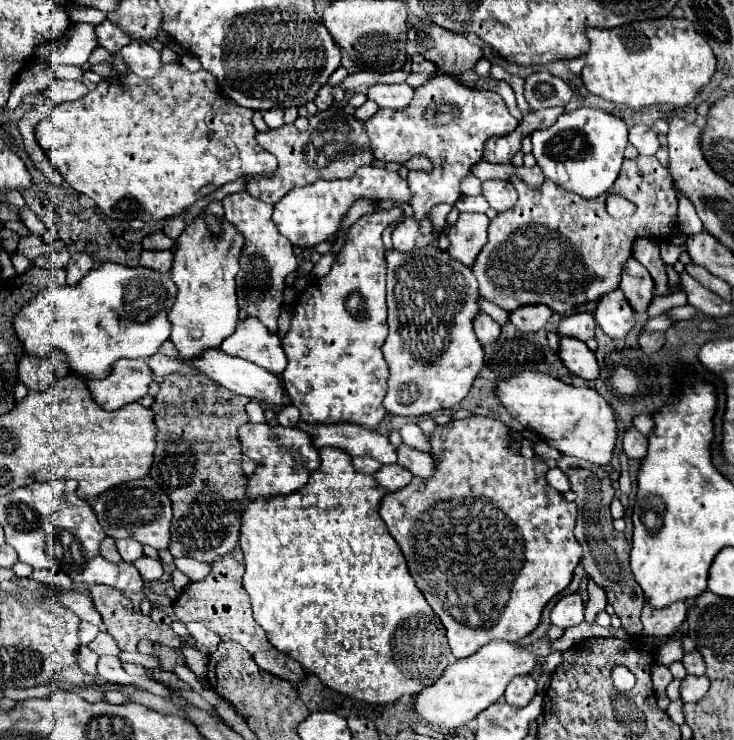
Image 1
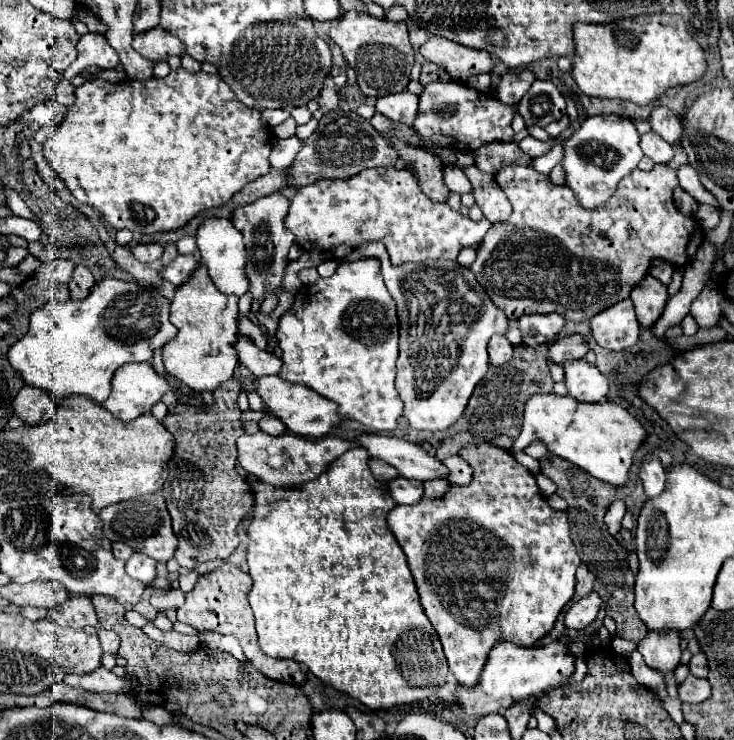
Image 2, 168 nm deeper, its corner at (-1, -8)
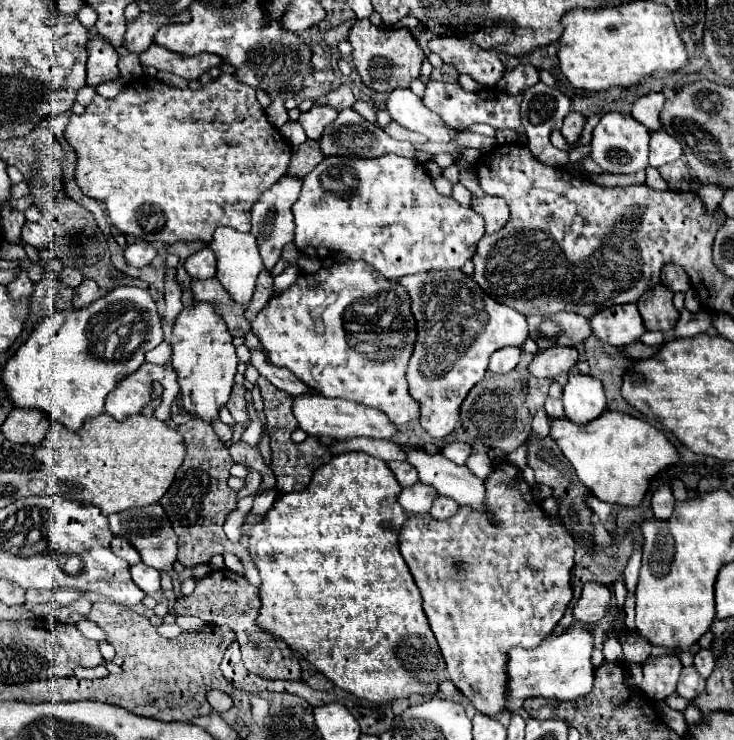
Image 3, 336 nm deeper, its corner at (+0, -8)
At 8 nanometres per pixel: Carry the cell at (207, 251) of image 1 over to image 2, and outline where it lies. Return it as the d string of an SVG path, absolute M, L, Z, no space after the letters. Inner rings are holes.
M200 265L188 283L178 287L170 305L170 321L174 327L178 327L178 335L162 349L166 371L196 393L214 393L224 381L232 379L238 365L236 349L232 347L238 331L236 315L238 299L234 295L220 293L206 267Z

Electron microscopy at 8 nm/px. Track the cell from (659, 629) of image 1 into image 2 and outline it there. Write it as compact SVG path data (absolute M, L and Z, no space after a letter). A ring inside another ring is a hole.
M648 631L648 635L638 643L638 651L644 663L664 675L668 695L676 697L676 667L680 665L680 635L676 631Z

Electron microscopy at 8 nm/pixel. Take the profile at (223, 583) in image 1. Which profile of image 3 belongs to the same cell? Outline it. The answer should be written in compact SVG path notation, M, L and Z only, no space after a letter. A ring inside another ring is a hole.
M229 569L211 571L209 575L195 581L195 591L189 597L183 597L175 605L175 615L195 615L203 623L229 627L241 645L245 667L251 673L257 673L265 679L287 679L287 681L299 681L301 679L301 665L299 659L291 649L287 649L285 643L271 639L269 635L263 635L255 627L259 609L259 589L253 587L243 575L231 573Z

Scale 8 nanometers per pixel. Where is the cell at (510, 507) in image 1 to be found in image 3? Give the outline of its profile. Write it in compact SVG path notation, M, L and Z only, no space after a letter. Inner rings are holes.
M497 461L485 479L485 511L459 507L459 511L447 521L437 521L431 515L409 515L399 531L399 547L421 591L423 609L441 647L451 681L477 711L491 717L505 711L503 667L507 651L513 645L525 649L537 647L555 629L573 599L573 537L559 519L549 517L541 509L521 469L509 461Z

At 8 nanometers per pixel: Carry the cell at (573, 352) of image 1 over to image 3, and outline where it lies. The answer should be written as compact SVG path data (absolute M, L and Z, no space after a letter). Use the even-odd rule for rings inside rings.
M571 373L563 387L565 417L575 423L589 423L605 411L603 383L591 375Z

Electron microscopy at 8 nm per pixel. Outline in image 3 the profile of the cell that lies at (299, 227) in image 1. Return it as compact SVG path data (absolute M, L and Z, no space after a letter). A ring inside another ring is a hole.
M383 155L379 159L323 159L305 179L303 179L303 187L301 187L301 195L293 205L293 215L295 215L295 245L299 249L301 255L305 257L317 257L323 259L329 253L347 253L351 259L363 259L369 265L373 265L381 275L385 275L387 279L401 279L403 275L411 275L411 273L419 273L419 271L435 271L435 269L461 269L463 263L467 259L473 257L475 247L479 243L479 239L485 235L485 225L481 215L472 208L463 207L453 197L443 197L435 191L431 177L427 175L427 171L423 169L421 163L417 163L415 159L405 159L399 155Z

